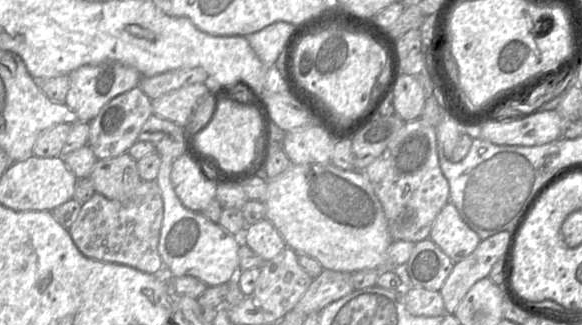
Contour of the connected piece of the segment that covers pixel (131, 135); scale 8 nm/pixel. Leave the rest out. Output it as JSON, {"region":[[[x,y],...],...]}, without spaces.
{"region":[[[137,86],[111,99],[90,122],[88,146],[98,160],[114,158],[127,153],[138,141],[138,135],[153,114],[152,100]]]}

